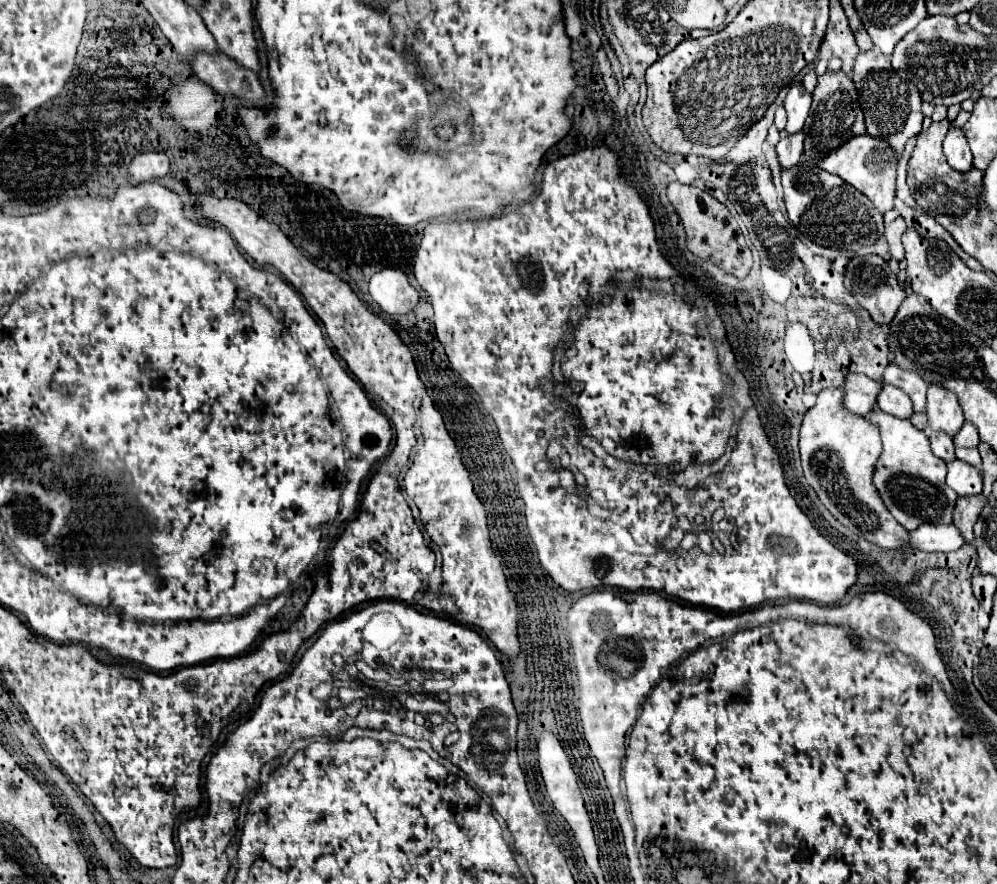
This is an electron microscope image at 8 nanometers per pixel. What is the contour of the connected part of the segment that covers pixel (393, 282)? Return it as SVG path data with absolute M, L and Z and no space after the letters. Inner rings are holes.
M385 268L371 276L369 280L371 300L389 316L407 314L419 302L417 290L409 284L405 272L395 268Z

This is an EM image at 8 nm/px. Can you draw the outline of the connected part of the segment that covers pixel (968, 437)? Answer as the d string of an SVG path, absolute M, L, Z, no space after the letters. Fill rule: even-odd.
M965 424L961 428L961 432L957 436L953 436L953 442L957 448L977 448L981 440L977 436L977 430L971 424Z

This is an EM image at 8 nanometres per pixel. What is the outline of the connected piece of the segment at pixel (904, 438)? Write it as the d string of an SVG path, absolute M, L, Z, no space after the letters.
M871 410L865 418L881 432L883 452L875 464L873 484L893 518L905 530L913 530L925 522L951 524L957 494L945 484L947 466L931 452L929 438L923 434L923 430L917 430L909 420L889 416L881 410Z

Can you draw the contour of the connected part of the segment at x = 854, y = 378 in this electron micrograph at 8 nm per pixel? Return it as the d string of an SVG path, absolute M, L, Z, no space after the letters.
M847 374L841 390L843 390L843 408L853 414L865 416L865 412L869 412L869 408L875 406L875 398L877 392L881 390L881 384L873 382L863 374Z

